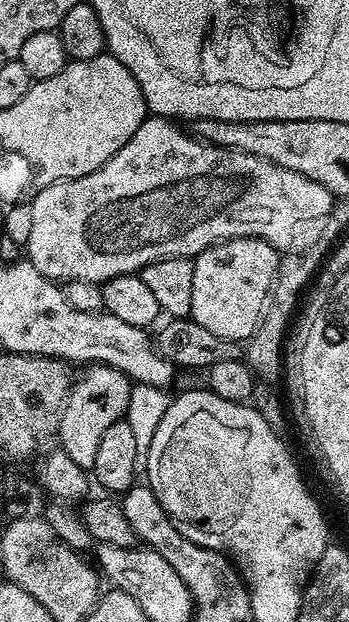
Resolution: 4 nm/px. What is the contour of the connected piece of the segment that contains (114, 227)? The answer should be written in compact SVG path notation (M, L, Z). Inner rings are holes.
M149 115L143 120L141 127L137 127L137 131L133 131L133 139L129 139L129 143L125 143L125 147L121 147L121 151L117 151L117 155L113 155L97 171L80 177L68 177L66 181L54 181L49 187L45 187L31 198L29 204L33 211L33 228L29 231L25 257L26 260L33 263L33 267L37 267L37 271L41 271L41 275L45 275L56 283L69 281L102 283L117 275L138 274L139 270L144 269L149 263L164 261L166 257L193 259L210 245L215 245L219 241L230 241L232 237L259 237L262 241L268 241L276 249L283 251L296 240L297 234L294 233L294 229L302 221L316 220L315 222L318 222L330 213L333 198L330 191L321 187L321 183L308 177L302 177L299 173L289 171L269 159L261 159L257 155L249 155L236 149L210 145L207 141L200 141L186 128L178 129L175 125L178 124L174 120Z

